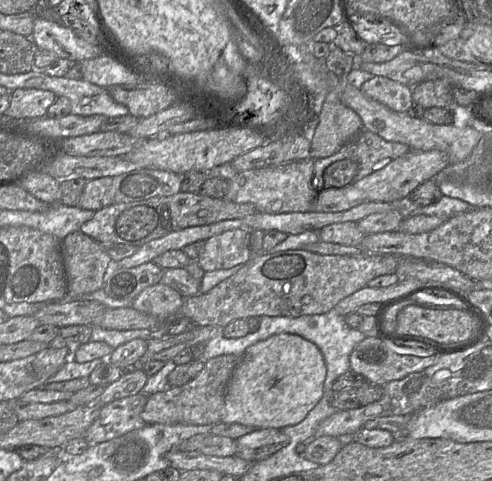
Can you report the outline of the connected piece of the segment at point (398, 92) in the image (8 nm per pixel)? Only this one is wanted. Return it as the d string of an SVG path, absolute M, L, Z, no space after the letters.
M373 76L360 87L366 96L399 113L406 113L411 107L411 89L383 76Z

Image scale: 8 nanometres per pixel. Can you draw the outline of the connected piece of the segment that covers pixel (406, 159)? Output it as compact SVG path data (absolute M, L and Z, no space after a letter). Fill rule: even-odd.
M410 150L406 154L392 159L371 174L363 177L351 187L339 188L347 189L347 197L350 201L372 201L372 202L390 202L408 197L411 192L421 183L433 178L438 172L443 170L449 164L448 157L439 150L420 151Z

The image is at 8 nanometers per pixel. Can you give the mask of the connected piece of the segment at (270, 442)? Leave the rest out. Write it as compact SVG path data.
M276 428L254 429L236 440L236 456L251 463L264 460L289 443L289 438Z

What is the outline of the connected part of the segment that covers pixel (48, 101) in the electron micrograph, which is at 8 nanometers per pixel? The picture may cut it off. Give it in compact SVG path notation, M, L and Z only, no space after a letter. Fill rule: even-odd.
M17 88L11 92L10 105L4 114L15 119L44 117L56 97L49 90Z

